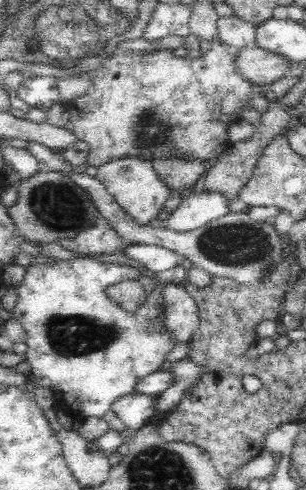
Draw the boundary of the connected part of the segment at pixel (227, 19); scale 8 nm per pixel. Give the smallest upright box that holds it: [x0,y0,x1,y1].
[218,16,259,50]

